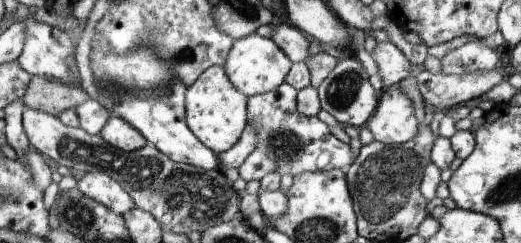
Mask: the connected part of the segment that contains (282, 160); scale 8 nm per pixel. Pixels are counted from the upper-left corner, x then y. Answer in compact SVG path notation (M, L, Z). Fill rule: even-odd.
M284 82L278 89L248 97L248 123L256 128L256 148L237 168L240 177L246 182L259 181L267 174L278 172L298 176L307 172L329 171L349 168L355 162L349 144L334 138L328 126L318 116L307 116L299 111L299 91Z

